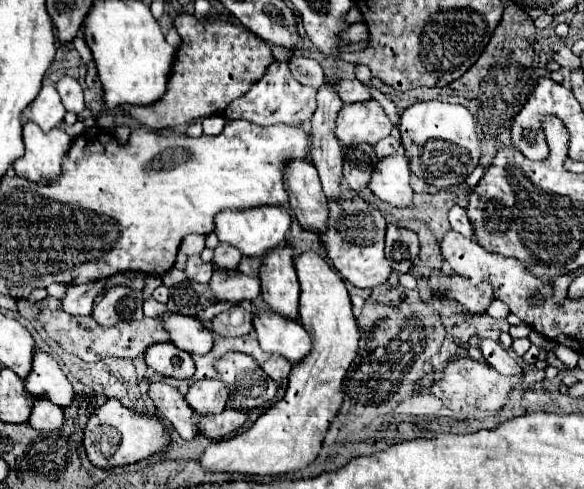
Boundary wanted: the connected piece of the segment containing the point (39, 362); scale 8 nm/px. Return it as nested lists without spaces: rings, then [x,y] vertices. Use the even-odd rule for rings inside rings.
[[[35,352],[31,362],[29,378],[25,378],[25,388],[35,398],[49,398],[57,406],[69,406],[73,400],[73,386],[65,378],[57,360],[45,352]]]

